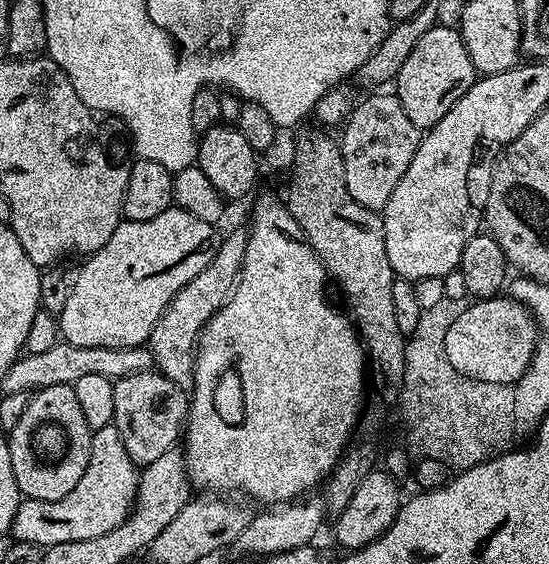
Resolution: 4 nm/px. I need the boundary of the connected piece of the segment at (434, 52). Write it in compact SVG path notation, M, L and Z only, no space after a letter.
M435 25L416 41L416 49L408 53L404 65L396 80L396 94L400 105L404 105L404 113L408 113L408 121L420 129L429 129L438 124L440 117L468 93L474 84L476 72L472 65L472 57L468 57L468 49L462 40L462 32L457 26L442 27Z

